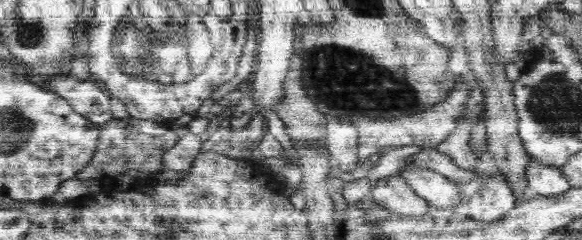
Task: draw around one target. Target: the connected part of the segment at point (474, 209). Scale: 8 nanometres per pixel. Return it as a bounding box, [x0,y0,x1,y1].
[468,171,517,222]

